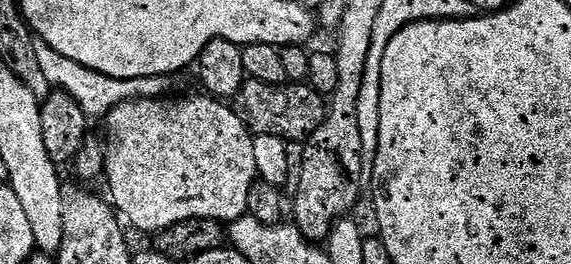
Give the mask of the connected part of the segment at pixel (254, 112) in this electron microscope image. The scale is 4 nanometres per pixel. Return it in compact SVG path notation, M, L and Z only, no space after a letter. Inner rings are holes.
M253 79L243 81L241 90L233 97L237 118L256 136L279 136L288 142L303 142L327 119L328 101L320 92L314 92L306 82L266 84Z

